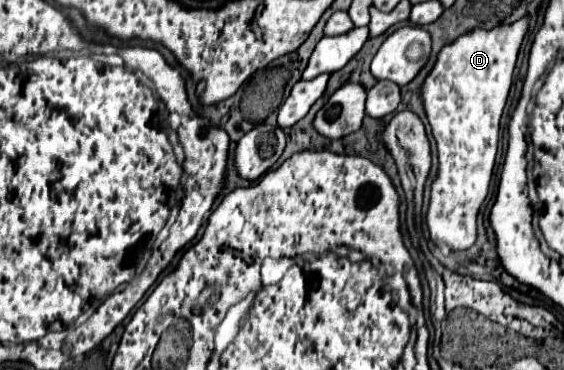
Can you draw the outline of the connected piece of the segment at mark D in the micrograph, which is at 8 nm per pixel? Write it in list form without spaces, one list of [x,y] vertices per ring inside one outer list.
[[[519,19],[513,25],[499,25],[491,31],[473,29],[471,33],[461,35],[455,43],[443,47],[433,71],[425,79],[423,99],[425,99],[431,131],[439,149],[439,175],[431,187],[427,225],[431,231],[431,239],[439,247],[445,245],[447,249],[461,251],[461,249],[469,249],[477,239],[477,213],[489,193],[489,181],[493,175],[493,165],[499,145],[499,121],[511,89],[513,69],[525,33],[527,33],[527,19]]]

